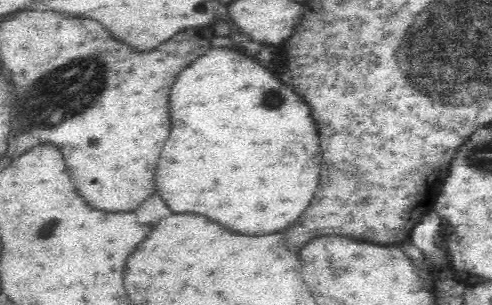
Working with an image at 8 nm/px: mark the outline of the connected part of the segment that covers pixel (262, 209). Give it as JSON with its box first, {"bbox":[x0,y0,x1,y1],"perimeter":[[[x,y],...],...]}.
{"bbox":[157,48,321,236],"perimeter":[[[213,48],[179,72],[169,92],[171,134],[157,164],[157,190],[171,212],[201,214],[237,234],[261,236],[289,226],[309,206],[319,176],[321,148],[309,106],[279,78],[229,48]]]}

